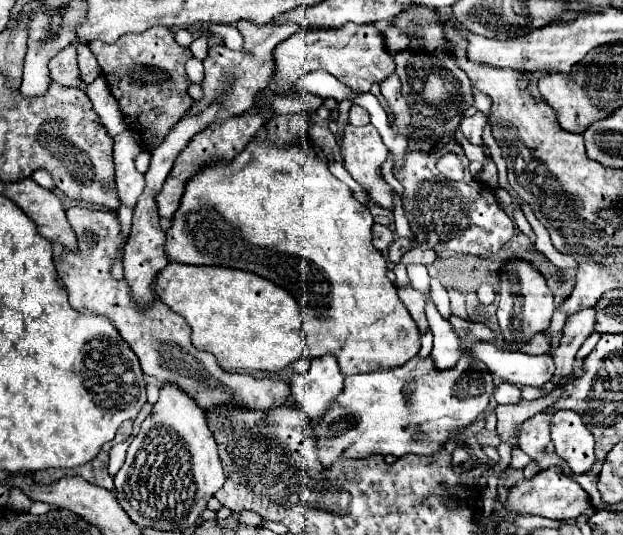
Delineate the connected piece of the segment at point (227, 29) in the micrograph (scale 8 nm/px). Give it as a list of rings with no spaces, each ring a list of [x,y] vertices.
[[[211,25],[211,31],[213,33],[219,33],[223,37],[223,43],[229,47],[229,49],[241,49],[243,47],[243,37],[239,35],[239,31],[231,25]]]

